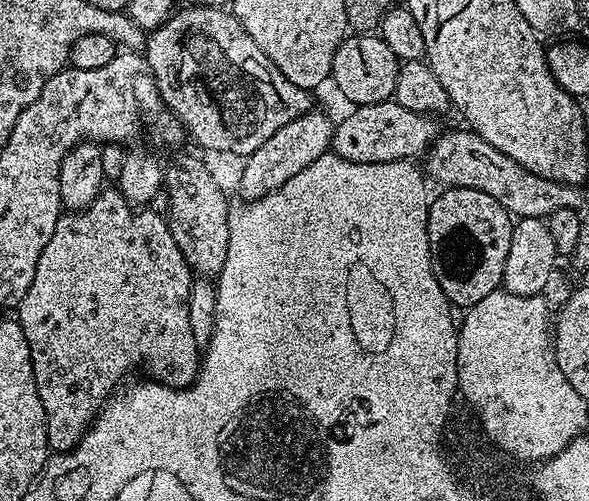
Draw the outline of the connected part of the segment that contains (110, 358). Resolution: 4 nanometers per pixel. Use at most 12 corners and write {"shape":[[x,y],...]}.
{"shape":[[65,212],[18,320],[48,447],[131,369],[200,374],[165,214]]}

